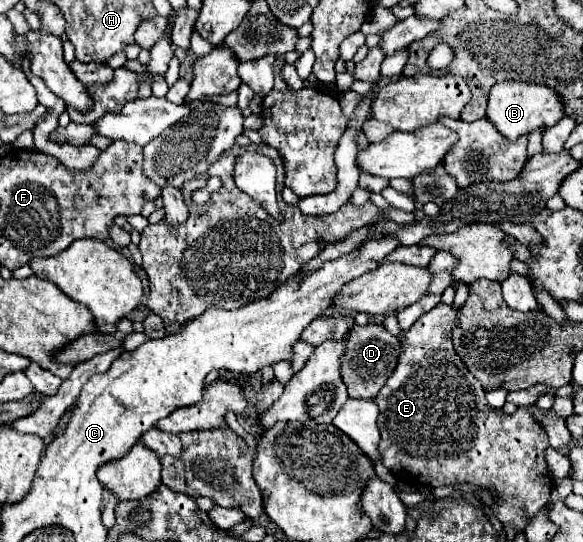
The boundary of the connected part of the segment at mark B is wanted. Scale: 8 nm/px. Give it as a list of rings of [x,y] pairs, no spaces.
[[[504,80],[504,82],[494,84],[494,88],[490,90],[486,118],[490,118],[494,122],[494,126],[506,138],[514,140],[522,134],[530,134],[538,126],[544,126],[544,128],[554,126],[556,122],[560,122],[566,116],[564,108],[566,106],[562,106],[562,100],[558,98],[558,94],[554,94],[554,90],[550,90],[550,86],[532,84],[532,82]]]

